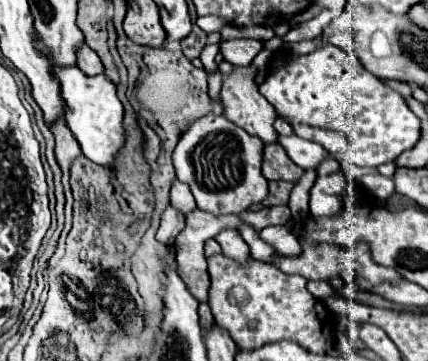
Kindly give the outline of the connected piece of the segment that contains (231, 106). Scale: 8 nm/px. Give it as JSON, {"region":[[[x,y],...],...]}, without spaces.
{"region":[[[247,66],[247,68],[235,68],[229,78],[223,80],[223,88],[221,88],[221,100],[223,100],[223,106],[225,106],[225,116],[241,126],[245,132],[261,138],[265,144],[271,144],[271,142],[277,142],[279,134],[277,130],[273,128],[273,122],[277,118],[277,112],[275,108],[259,94],[257,90],[257,84],[253,82],[253,74],[255,74],[255,66]]]}

